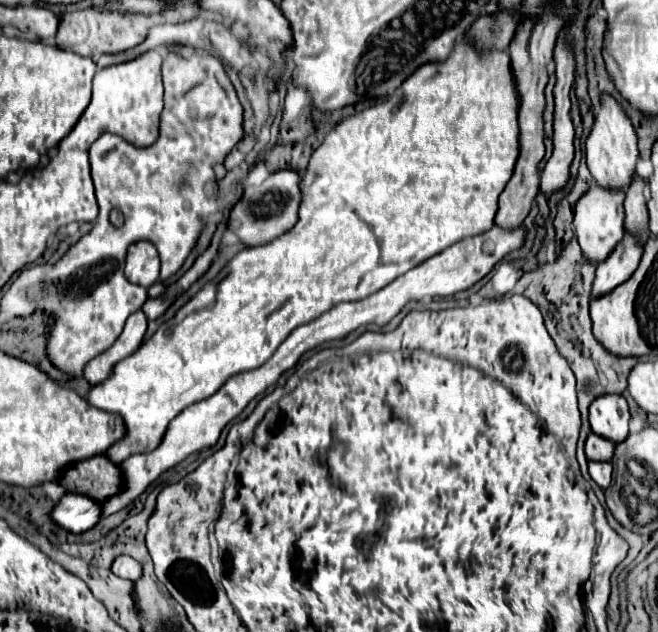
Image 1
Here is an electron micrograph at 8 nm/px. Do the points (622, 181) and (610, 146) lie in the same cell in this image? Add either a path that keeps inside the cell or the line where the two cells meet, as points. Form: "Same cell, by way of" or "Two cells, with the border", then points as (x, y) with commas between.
Same cell, by way of (622, 180)

